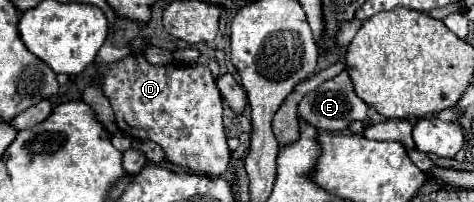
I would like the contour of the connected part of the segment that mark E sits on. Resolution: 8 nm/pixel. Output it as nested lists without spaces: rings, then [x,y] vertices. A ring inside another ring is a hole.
[[[342,71],[338,77],[322,83],[312,93],[306,93],[302,101],[298,103],[298,119],[306,121],[308,125],[314,125],[318,131],[342,131],[348,127],[350,121],[366,119],[368,105],[354,93],[352,81],[346,71]]]

